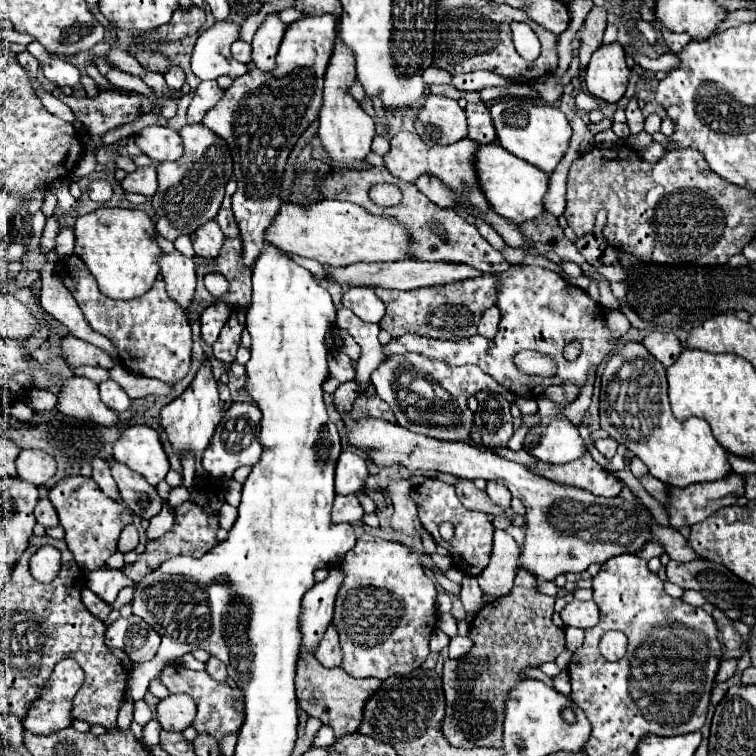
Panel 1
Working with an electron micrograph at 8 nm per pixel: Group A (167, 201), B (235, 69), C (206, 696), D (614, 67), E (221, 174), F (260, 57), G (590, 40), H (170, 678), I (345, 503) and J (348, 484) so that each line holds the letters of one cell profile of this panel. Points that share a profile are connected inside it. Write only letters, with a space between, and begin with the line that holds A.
A E
B
C H
D
F
G
I
J

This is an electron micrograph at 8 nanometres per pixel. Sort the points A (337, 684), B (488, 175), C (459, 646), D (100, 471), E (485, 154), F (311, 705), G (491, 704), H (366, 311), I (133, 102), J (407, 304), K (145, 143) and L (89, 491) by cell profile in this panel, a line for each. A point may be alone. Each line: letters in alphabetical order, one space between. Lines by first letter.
A F
B E
C
D
G
H
I
J
K
L

